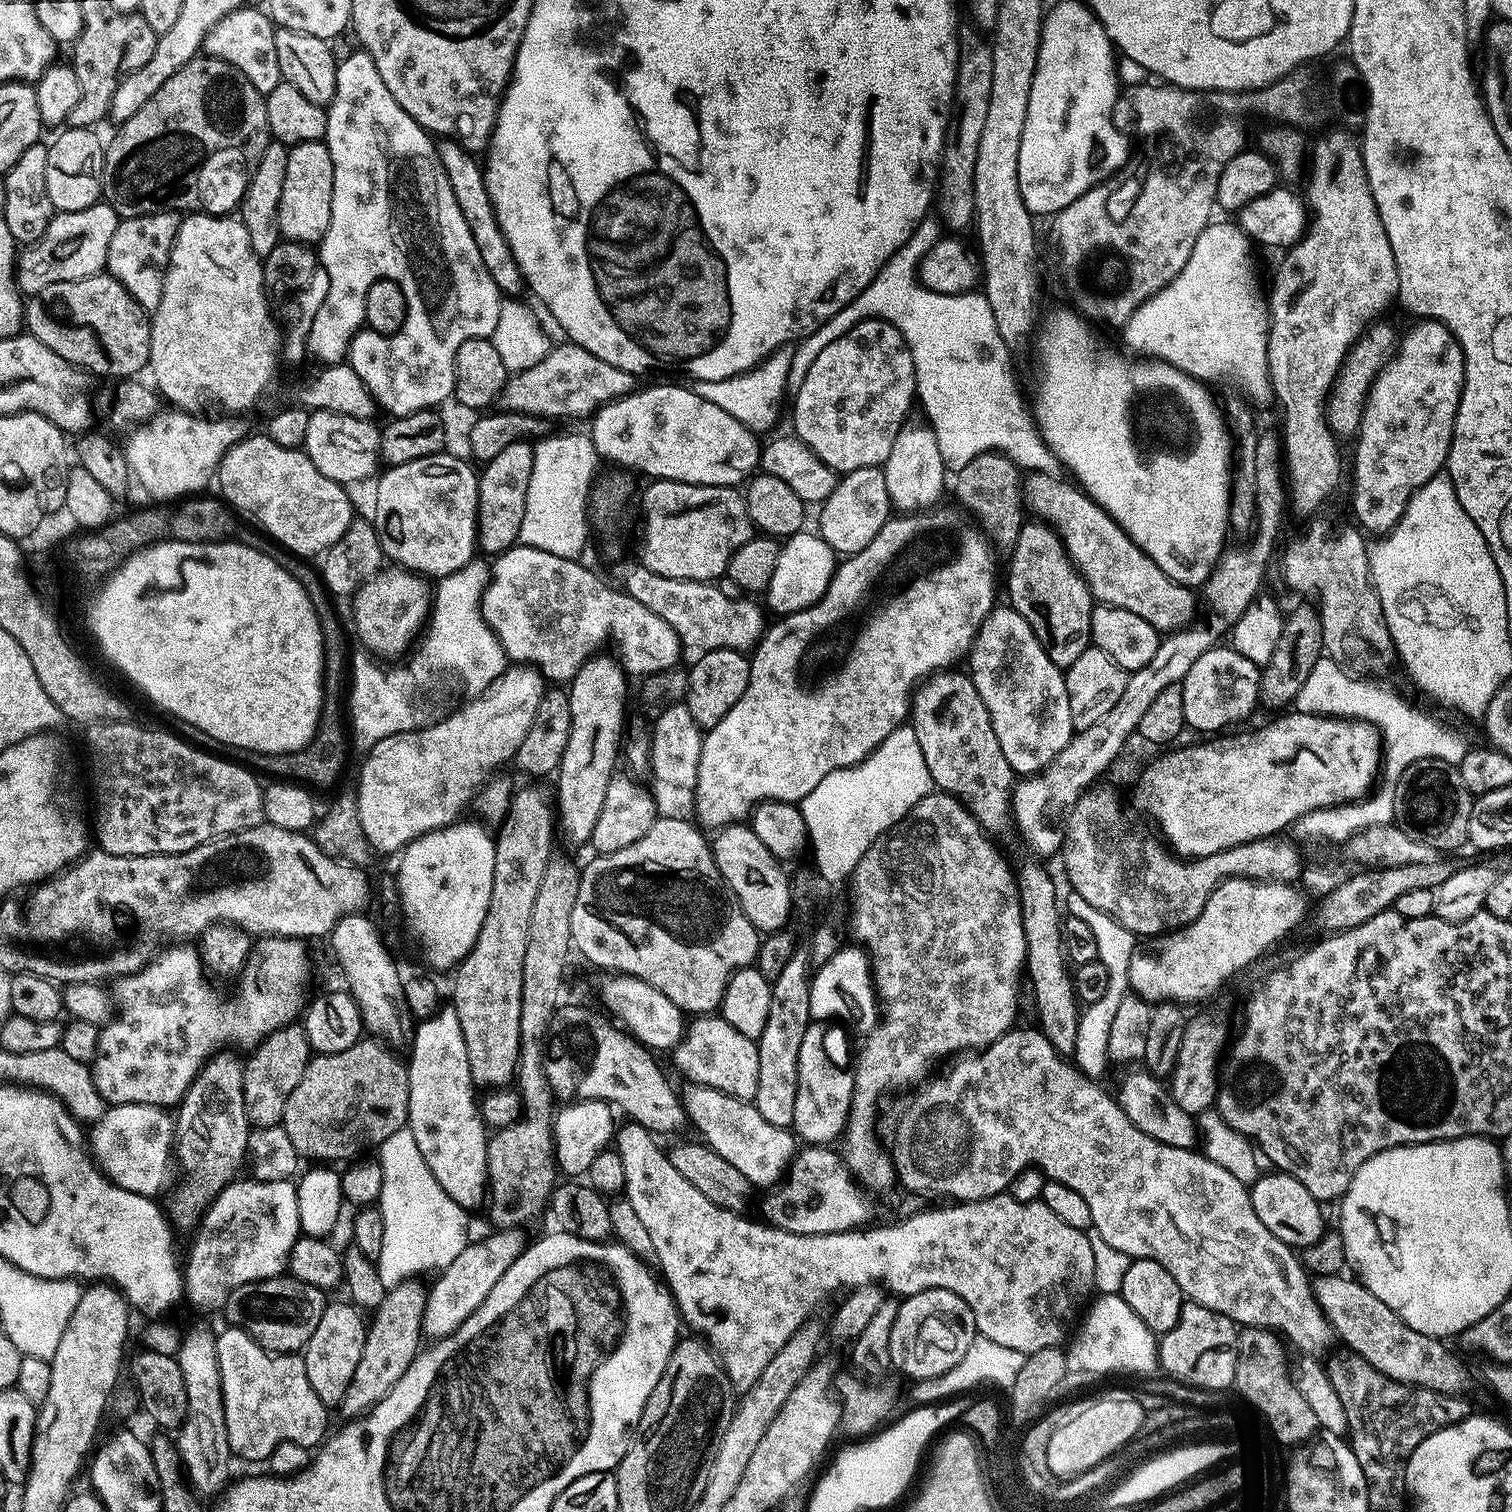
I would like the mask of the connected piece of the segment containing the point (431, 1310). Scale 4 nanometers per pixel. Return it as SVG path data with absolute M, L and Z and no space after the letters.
M496 1230L493 1233L485 1240L473 1239L468 1243L462 1254L458 1254L458 1258L454 1258L454 1262L450 1262L450 1266L446 1266L435 1277L437 1280L433 1282L432 1288L430 1284L424 1301L424 1317L420 1323L425 1337L448 1336L456 1330L482 1304L486 1294L494 1290L494 1282L498 1282L498 1278L510 1270L512 1263L524 1251L526 1239L523 1231Z

